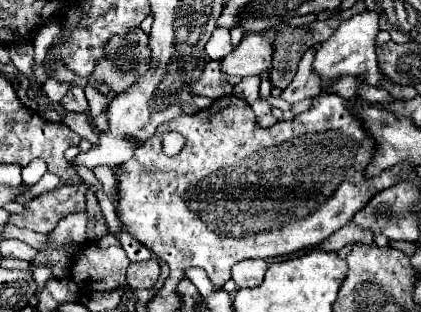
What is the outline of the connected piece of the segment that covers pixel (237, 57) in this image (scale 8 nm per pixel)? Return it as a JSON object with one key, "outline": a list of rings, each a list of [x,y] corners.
{"outline":[[[247,34],[241,44],[223,58],[223,72],[229,76],[263,76],[271,70],[273,44],[263,34]]]}

